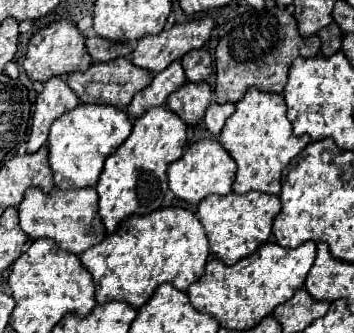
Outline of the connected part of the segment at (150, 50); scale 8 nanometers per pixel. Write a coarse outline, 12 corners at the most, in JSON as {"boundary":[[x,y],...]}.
{"boundary":[[203,16],[135,46],[133,64],[157,74],[203,48],[213,20]]}

